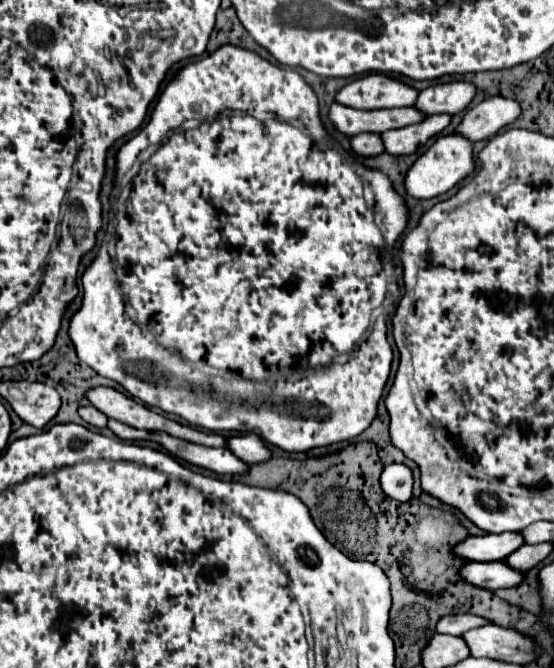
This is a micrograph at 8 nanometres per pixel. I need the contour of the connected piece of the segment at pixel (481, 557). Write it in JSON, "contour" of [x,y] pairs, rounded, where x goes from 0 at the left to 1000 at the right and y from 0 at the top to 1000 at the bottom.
{"contour":[[[877,798],[870,804],[841,804],[827,816],[819,816],[816,825],[838,840],[906,840],[939,816],[946,816],[939,798]]]}

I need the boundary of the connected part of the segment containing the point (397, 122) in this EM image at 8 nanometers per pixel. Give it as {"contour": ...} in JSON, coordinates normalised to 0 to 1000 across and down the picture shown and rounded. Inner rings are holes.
{"contour":[[[603,154],[592,166],[592,178],[614,199],[621,199],[625,205],[639,205],[646,199],[693,199],[700,193],[722,193],[762,181],[765,172],[747,160],[646,166]]]}

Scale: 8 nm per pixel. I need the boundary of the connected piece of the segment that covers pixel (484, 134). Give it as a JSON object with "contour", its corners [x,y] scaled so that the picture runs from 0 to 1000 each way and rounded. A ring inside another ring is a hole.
{"contour":[[[884,145],[856,157],[823,190],[823,202],[834,202],[848,211],[870,211],[892,205],[903,190],[928,184],[939,172],[939,157],[928,148]]]}

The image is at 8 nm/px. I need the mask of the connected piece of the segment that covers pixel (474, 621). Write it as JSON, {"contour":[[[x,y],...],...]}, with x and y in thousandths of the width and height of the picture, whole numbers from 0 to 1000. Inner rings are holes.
{"contour":[[[809,921],[787,933],[787,948],[834,951],[838,945],[848,945],[848,942],[870,939],[870,936],[881,936],[881,930],[874,930],[870,924],[859,924],[859,921]]]}

